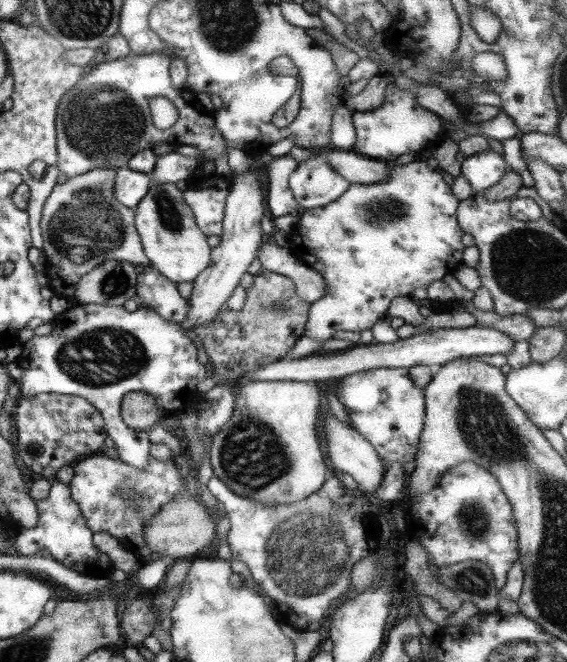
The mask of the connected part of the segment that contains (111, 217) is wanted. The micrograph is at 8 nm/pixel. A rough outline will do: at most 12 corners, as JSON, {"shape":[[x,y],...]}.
{"shape":[[116,170],[56,184],[39,222],[45,277],[71,302],[107,260],[149,265]]}

